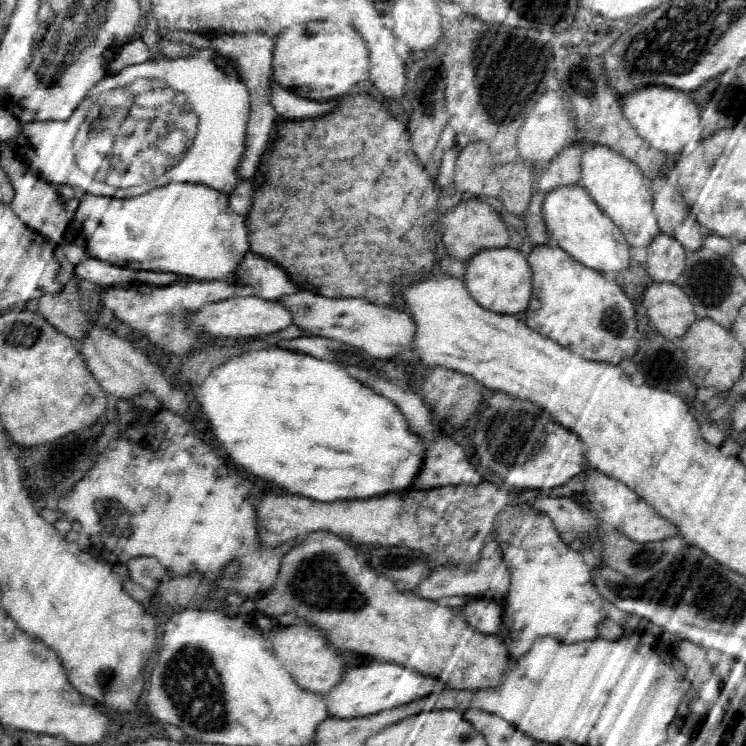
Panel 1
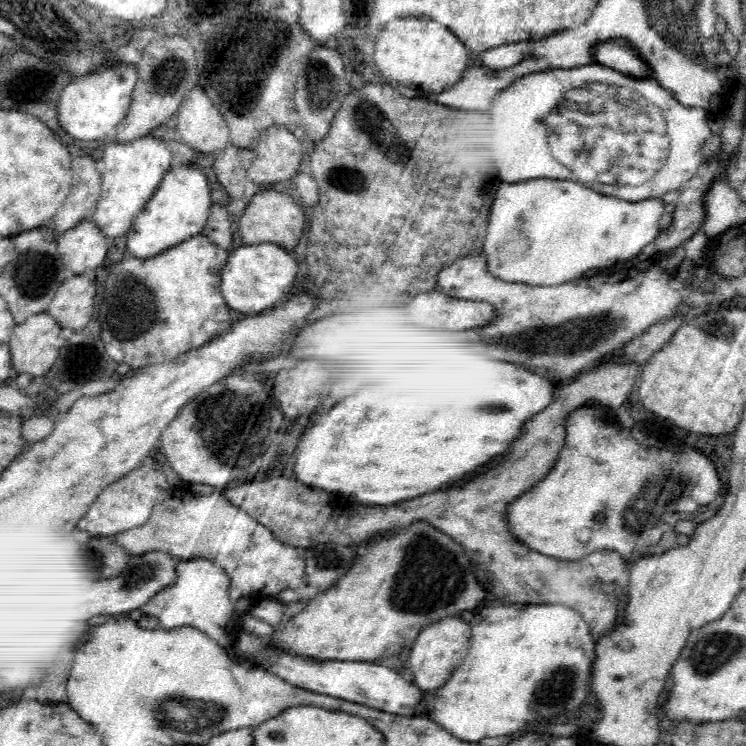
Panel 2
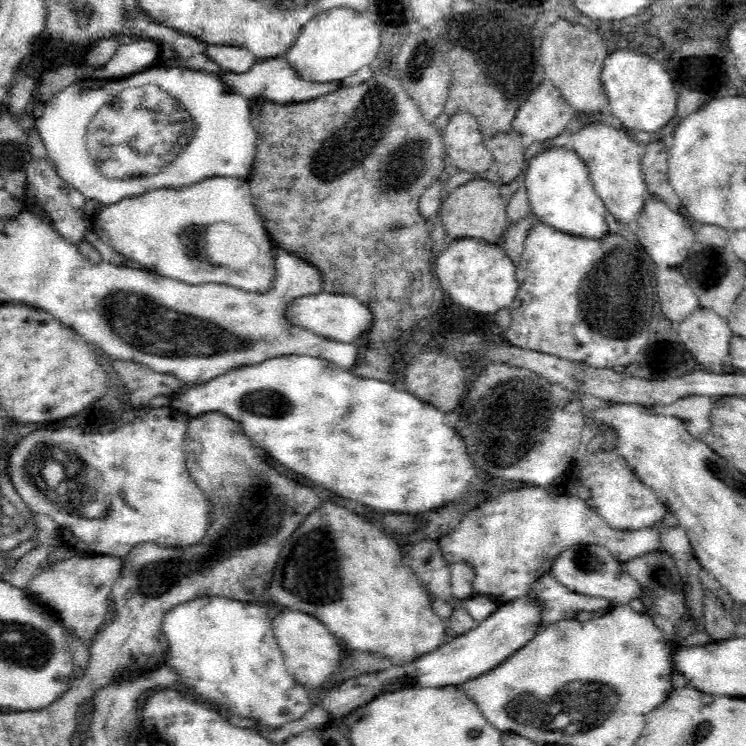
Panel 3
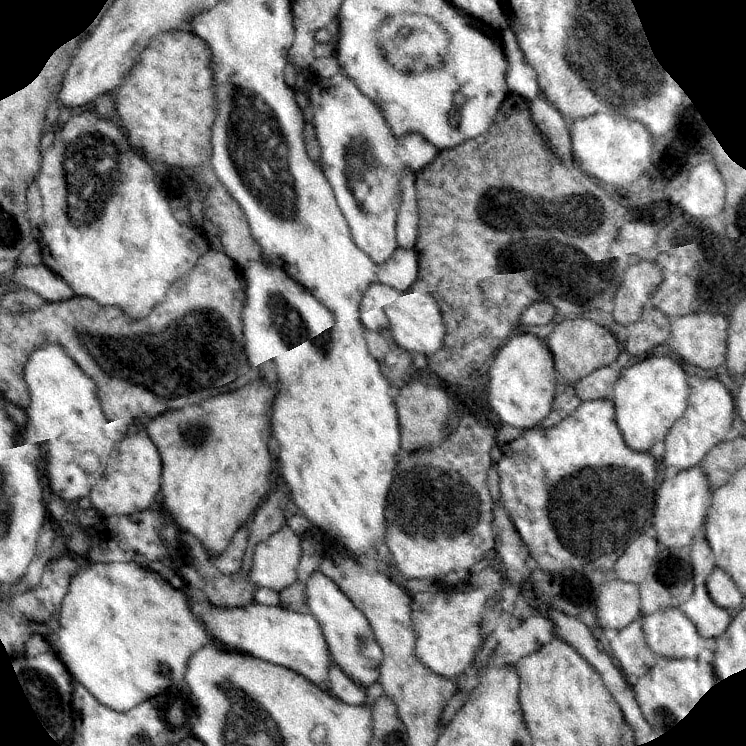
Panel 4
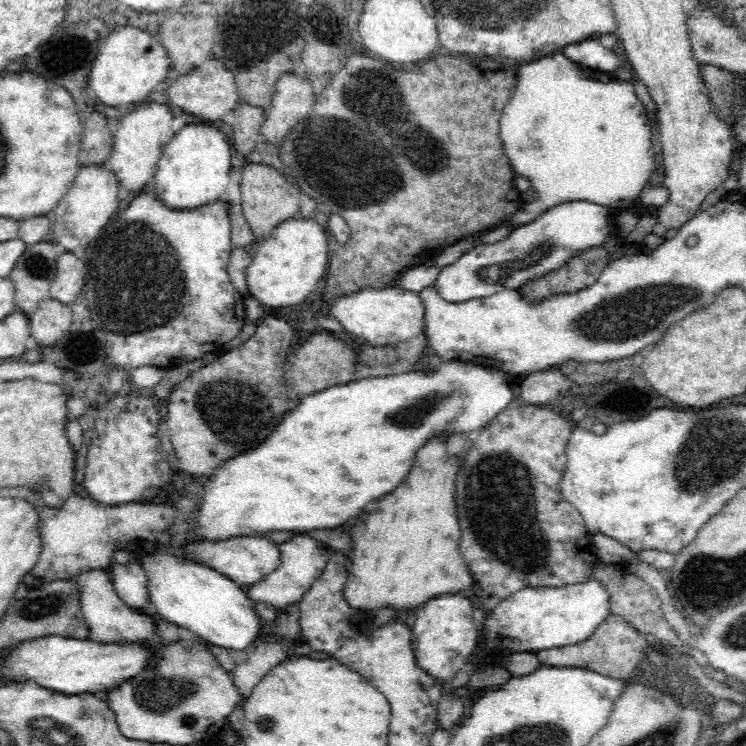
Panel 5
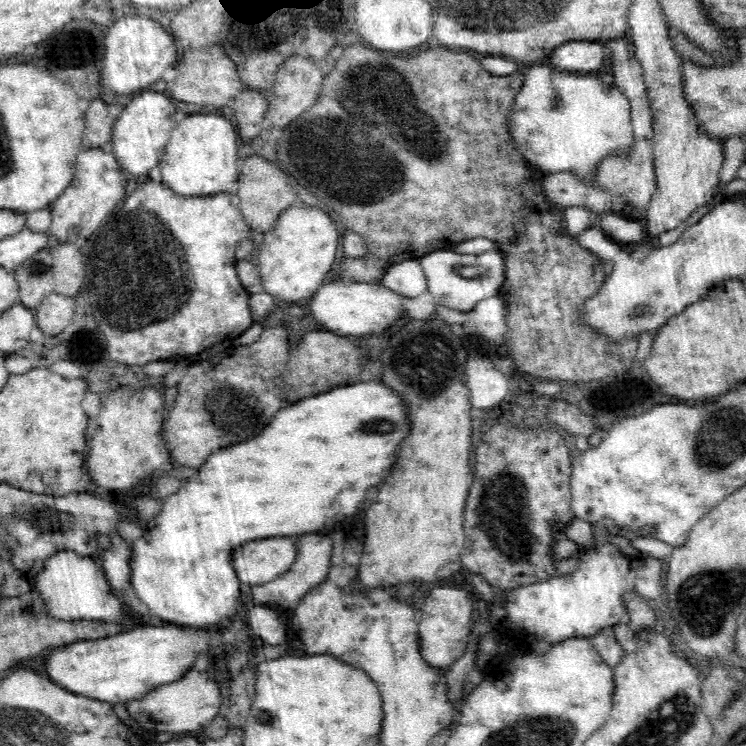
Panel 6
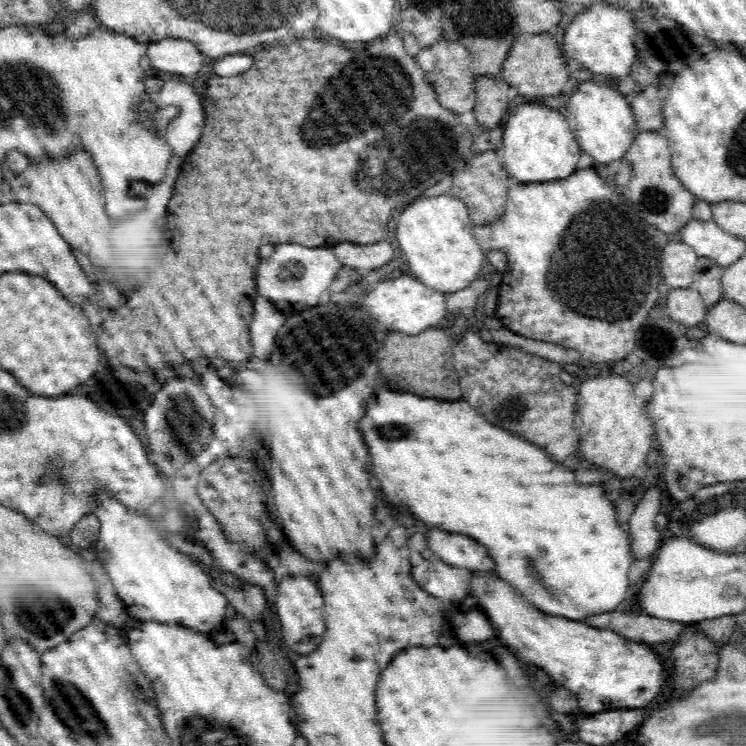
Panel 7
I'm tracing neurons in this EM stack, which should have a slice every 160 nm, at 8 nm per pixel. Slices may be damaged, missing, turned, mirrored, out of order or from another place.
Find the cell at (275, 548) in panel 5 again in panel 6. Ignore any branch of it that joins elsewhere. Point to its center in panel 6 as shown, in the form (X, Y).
(261, 561)

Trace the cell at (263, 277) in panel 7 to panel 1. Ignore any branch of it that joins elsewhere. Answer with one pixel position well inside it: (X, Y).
(187, 230)

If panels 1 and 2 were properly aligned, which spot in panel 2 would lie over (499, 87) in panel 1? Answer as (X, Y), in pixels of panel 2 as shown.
(246, 87)

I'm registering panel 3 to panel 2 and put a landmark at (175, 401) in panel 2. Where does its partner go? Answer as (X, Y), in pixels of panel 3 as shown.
(570, 401)

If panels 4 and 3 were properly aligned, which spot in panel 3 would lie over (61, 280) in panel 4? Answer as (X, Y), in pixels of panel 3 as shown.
(114, 554)

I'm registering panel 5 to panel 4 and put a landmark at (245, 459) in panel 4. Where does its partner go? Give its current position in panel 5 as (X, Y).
(385, 538)

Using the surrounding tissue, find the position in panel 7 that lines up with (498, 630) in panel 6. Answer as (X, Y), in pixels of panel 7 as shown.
(247, 630)

